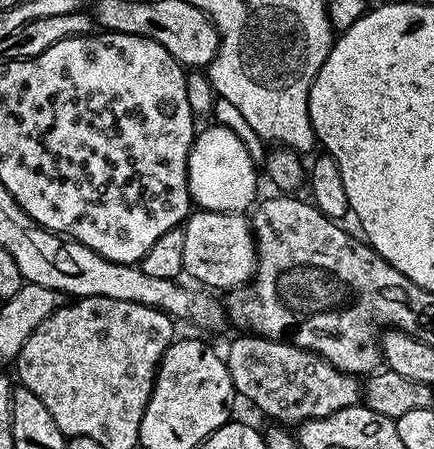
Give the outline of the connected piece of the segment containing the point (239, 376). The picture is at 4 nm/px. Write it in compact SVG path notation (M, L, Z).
M252 332L241 333L226 350L230 380L237 395L253 402L276 424L299 424L325 418L342 408L357 405L362 398L362 382L357 375L347 374L322 356L275 338L262 338Z

